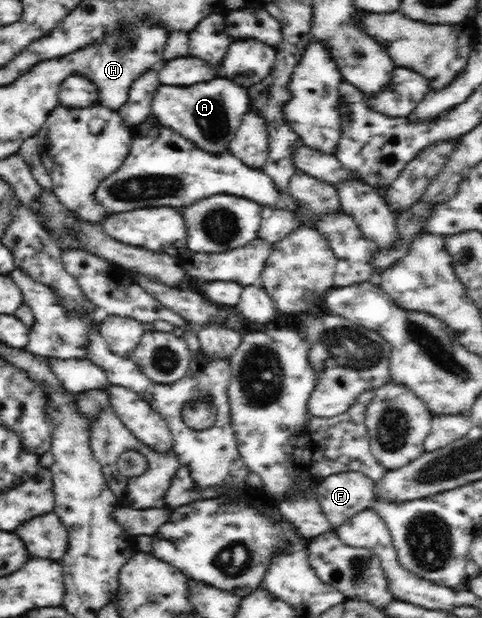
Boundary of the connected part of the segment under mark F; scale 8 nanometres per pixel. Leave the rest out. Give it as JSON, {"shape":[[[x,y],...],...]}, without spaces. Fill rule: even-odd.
{"shape":[[[346,471],[317,480],[315,493],[328,521],[337,528],[349,517],[370,508],[375,487],[362,472]]]}

